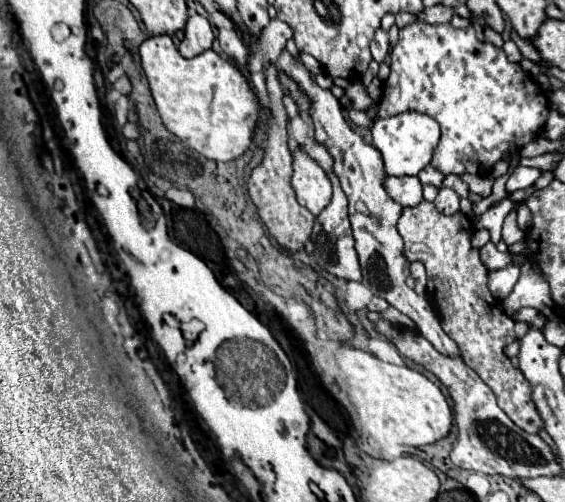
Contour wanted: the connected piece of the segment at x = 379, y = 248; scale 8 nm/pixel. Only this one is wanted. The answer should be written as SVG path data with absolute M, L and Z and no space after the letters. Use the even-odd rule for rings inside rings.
M287 51L281 53L279 57L279 67L291 75L303 91L307 91L311 99L311 117L315 123L315 139L323 143L333 159L335 159L335 175L341 181L341 189L345 191L349 199L349 219L353 227L353 239L355 239L355 249L359 255L359 265L363 273L363 285L377 297L383 297L391 307L399 309L407 317L411 317L419 329L419 333L443 355L447 357L461 357L461 351L453 339L447 337L447 333L441 329L439 315L431 303L429 297L419 297L413 289L407 287L405 279L409 277L409 261L405 257L403 249L403 239L397 233L397 219L401 215L401 205L395 203L385 191L383 191L383 159L379 151L373 145L367 145L357 133L351 131L343 117L343 109L339 99L329 89L317 87L307 69L295 61Z

